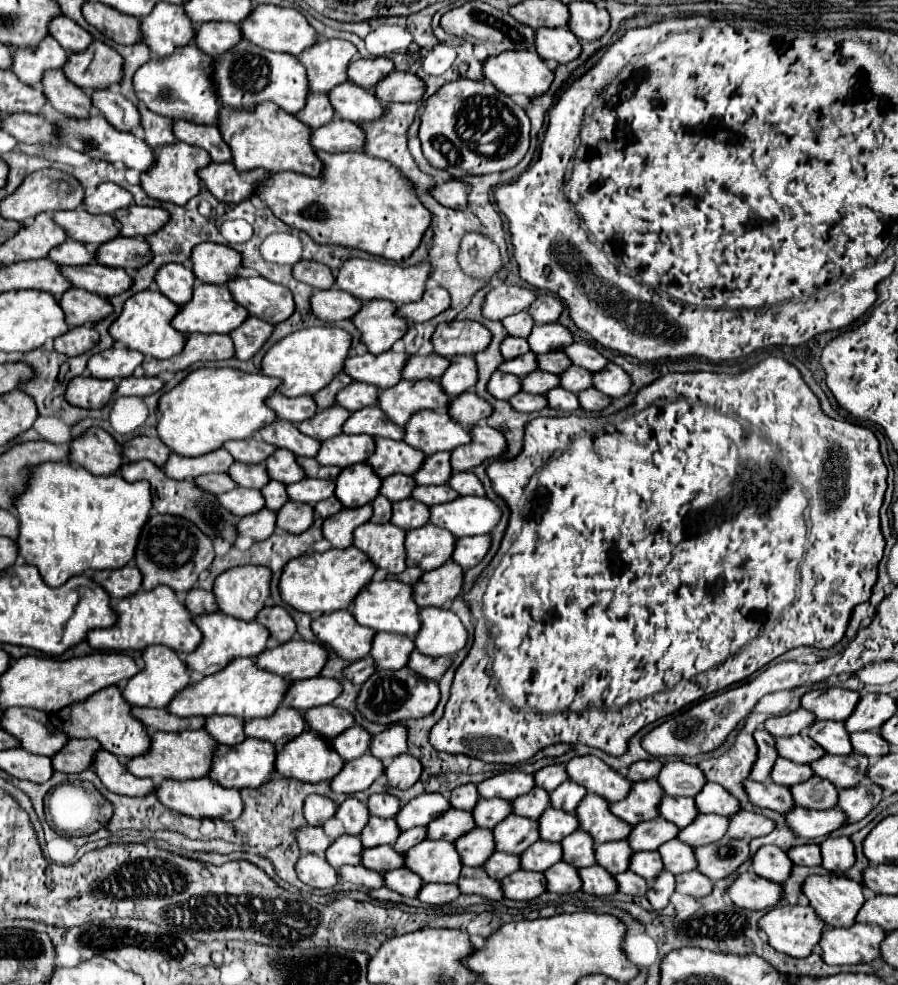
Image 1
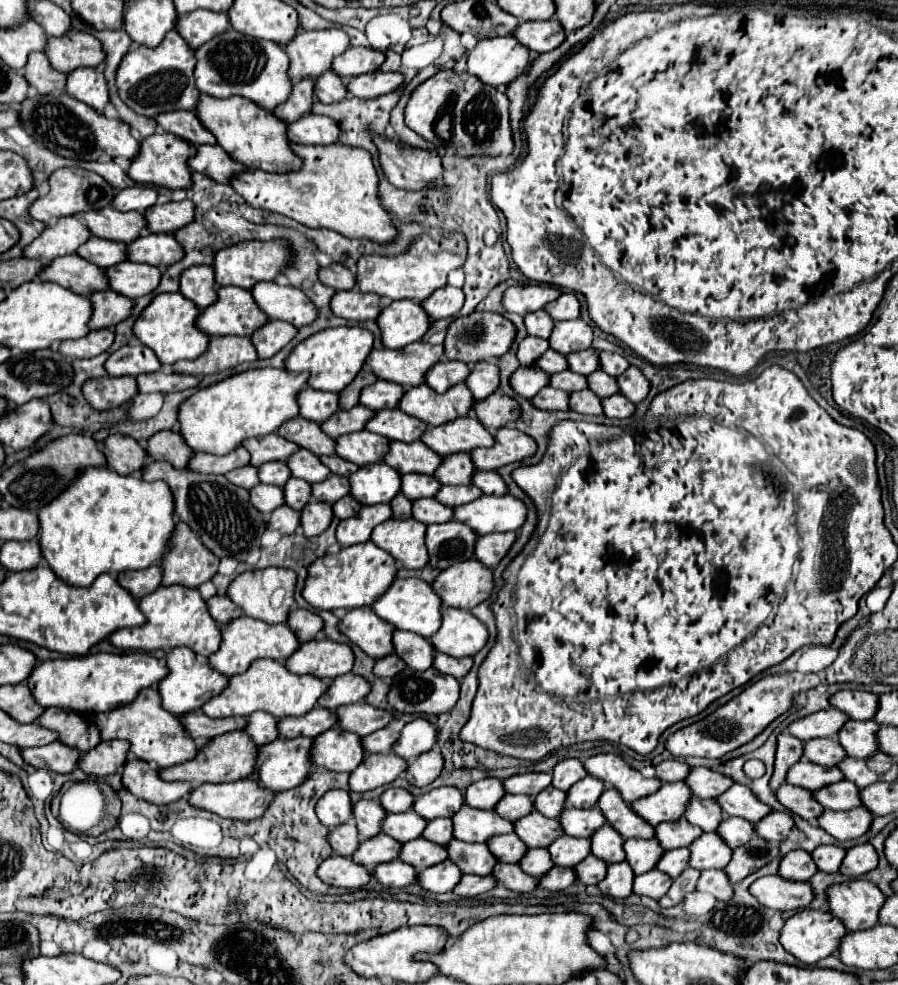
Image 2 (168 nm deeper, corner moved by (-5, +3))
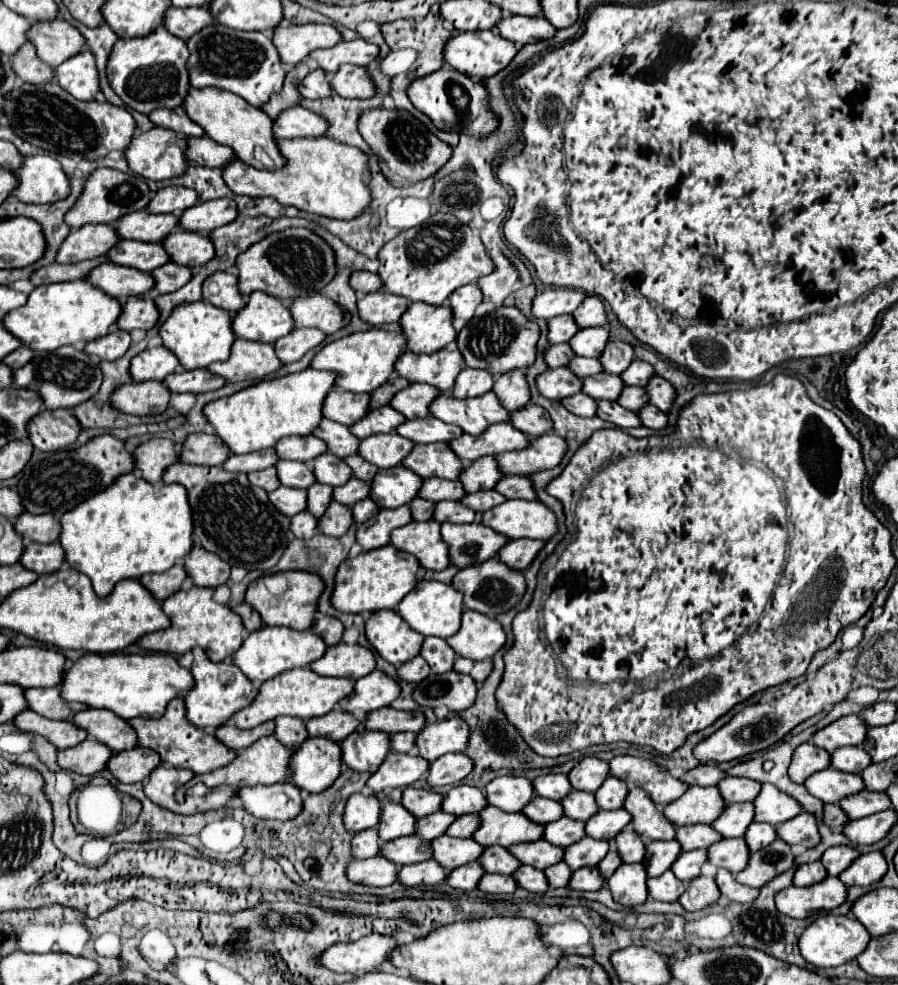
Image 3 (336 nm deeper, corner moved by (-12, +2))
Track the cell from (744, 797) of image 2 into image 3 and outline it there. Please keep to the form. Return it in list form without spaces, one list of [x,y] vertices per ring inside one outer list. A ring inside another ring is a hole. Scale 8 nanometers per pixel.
[[[771,784],[761,786],[761,794],[757,794],[753,804],[755,804],[755,820],[767,822],[775,828],[801,812],[801,806],[791,796],[781,794]]]

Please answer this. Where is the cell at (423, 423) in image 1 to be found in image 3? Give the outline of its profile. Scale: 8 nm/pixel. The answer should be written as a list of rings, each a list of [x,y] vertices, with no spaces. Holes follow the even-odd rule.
[[[497,424],[489,426],[485,434],[479,436],[469,436],[463,434],[461,438],[455,438],[449,442],[449,448],[465,462],[477,460],[479,456],[493,456],[499,452],[509,452],[509,450],[523,450],[529,444],[529,438],[515,430],[511,424]]]

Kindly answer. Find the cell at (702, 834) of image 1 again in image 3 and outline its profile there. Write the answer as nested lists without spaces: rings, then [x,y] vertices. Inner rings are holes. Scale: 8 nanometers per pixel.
[[[753,822],[753,824],[749,824],[749,830],[745,832],[745,842],[747,842],[751,852],[757,852],[757,850],[769,846],[775,838],[777,838],[777,834],[775,834],[775,828],[771,824]]]

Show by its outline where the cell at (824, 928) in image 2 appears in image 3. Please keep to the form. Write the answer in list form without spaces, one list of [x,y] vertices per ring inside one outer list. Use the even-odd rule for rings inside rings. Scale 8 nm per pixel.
[[[821,914],[799,936],[799,950],[801,950],[801,956],[809,964],[813,964],[817,968],[829,968],[829,966],[839,966],[839,964],[845,964],[845,962],[857,958],[861,954],[861,950],[865,950],[867,942],[869,942],[869,932],[851,914],[847,914],[847,916]]]

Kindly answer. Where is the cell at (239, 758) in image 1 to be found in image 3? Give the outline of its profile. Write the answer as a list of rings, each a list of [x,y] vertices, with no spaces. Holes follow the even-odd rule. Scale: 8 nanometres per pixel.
[[[307,738],[289,760],[289,782],[305,792],[323,792],[341,772],[341,750],[327,738]]]

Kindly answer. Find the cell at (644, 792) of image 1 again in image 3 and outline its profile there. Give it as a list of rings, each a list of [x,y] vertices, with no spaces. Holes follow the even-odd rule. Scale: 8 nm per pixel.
[[[689,786],[689,790],[677,798],[677,802],[671,802],[665,806],[665,818],[673,822],[673,826],[685,826],[685,824],[709,824],[713,822],[725,802],[715,786],[703,788],[703,786]]]

